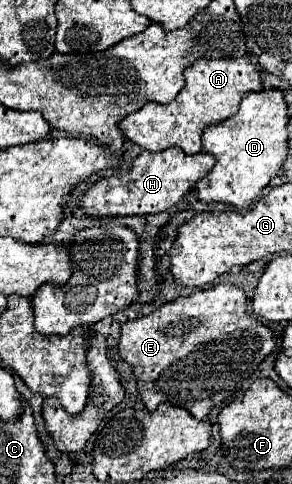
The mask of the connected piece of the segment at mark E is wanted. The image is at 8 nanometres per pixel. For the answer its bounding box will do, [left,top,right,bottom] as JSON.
[118,283,276,421]

